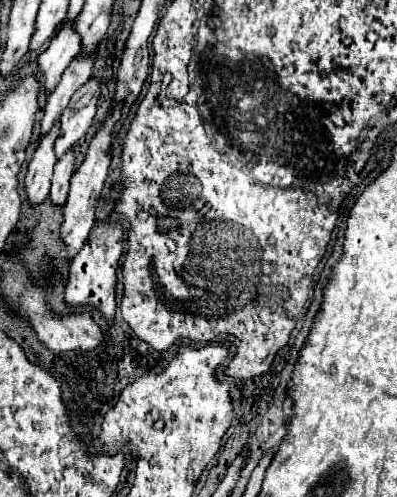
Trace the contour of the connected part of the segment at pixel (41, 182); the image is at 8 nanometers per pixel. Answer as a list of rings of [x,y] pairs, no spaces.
[[[56,121],[56,129],[52,129],[52,133],[46,133],[44,137],[40,137],[40,143],[34,151],[34,159],[28,165],[28,173],[26,173],[26,193],[28,193],[28,201],[32,205],[42,203],[48,197],[48,189],[50,189],[50,181],[52,181],[52,169],[56,163],[56,153],[54,153],[54,141],[60,133],[60,121]]]

